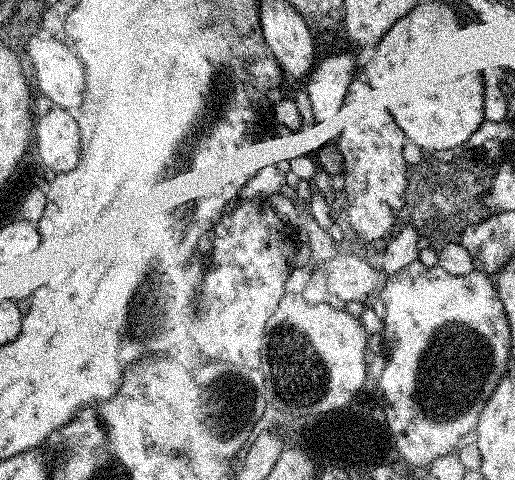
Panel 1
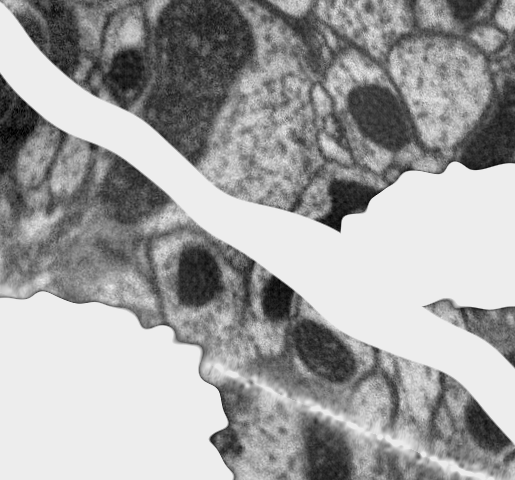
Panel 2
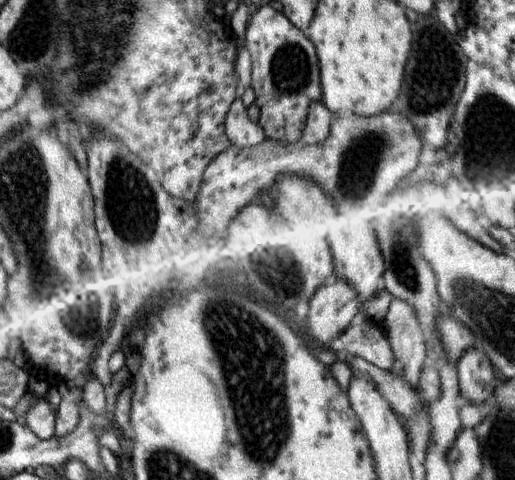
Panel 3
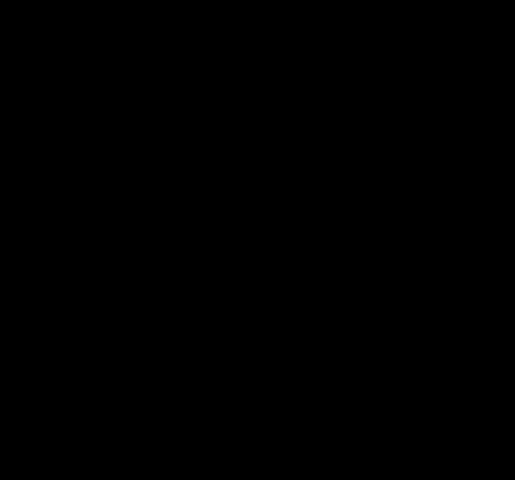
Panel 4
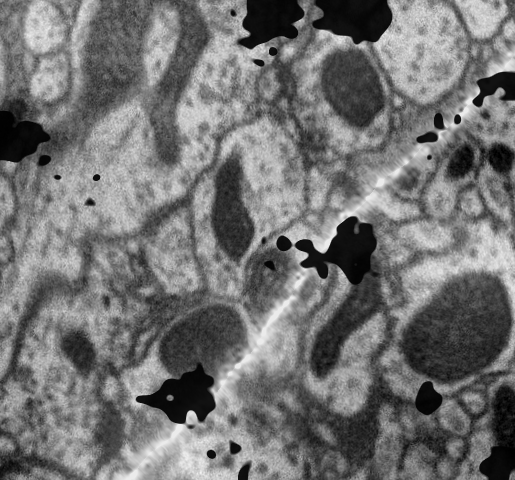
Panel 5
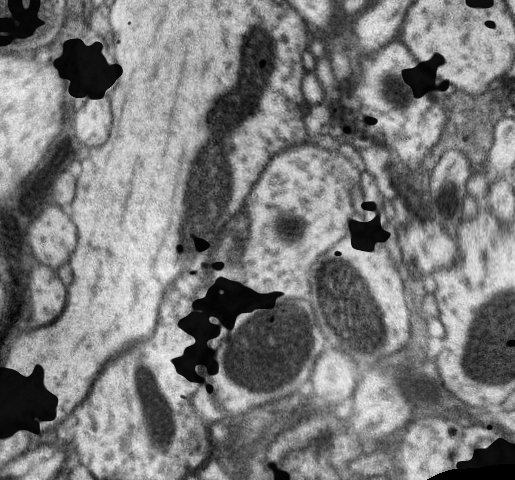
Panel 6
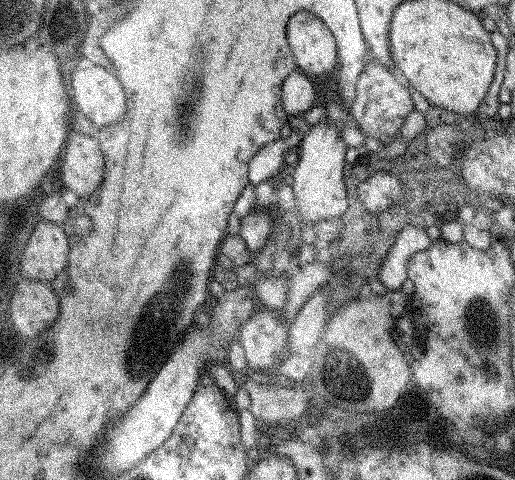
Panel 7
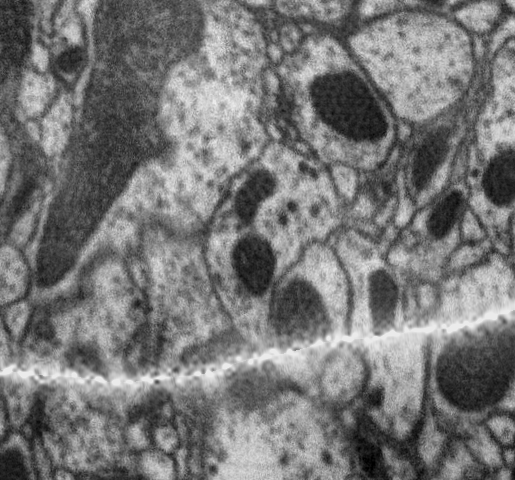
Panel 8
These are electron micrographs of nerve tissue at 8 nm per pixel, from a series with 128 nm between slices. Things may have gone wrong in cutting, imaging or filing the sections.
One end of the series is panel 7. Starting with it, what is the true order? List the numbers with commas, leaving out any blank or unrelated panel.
7, 1, 6, 5, 8, 2, 3

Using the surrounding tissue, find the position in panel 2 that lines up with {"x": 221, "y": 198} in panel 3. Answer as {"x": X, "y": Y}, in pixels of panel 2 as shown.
{"x": 329, "y": 212}

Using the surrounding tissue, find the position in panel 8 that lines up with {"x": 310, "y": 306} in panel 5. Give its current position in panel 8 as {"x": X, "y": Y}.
{"x": 356, "y": 359}

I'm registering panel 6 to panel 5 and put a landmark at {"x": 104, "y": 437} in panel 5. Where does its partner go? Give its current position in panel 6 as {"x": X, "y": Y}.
{"x": 178, "y": 452}

